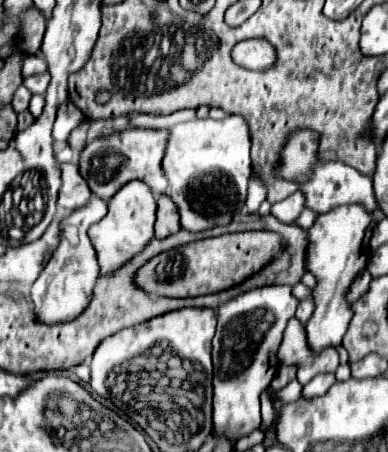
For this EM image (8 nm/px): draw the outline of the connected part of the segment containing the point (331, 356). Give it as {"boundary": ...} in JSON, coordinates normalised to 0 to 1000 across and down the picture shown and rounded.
{"boundary":[[[760,701],[740,715],[714,794],[724,808],[765,808],[765,838],[776,852],[786,852],[822,821],[863,821],[874,808],[874,785],[858,768],[838,768],[822,781],[796,768],[786,723]]]}

